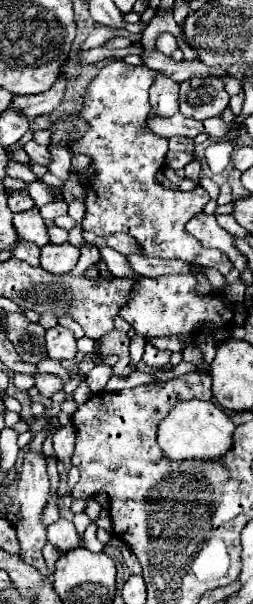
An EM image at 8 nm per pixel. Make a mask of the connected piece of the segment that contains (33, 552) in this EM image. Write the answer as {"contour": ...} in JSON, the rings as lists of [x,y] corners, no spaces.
{"contour":[[[32,452],[26,454],[22,470],[20,470],[20,480],[18,480],[18,504],[20,504],[20,522],[16,524],[16,532],[18,532],[18,542],[20,542],[20,560],[32,568],[36,568],[44,578],[50,576],[50,570],[44,562],[42,556],[42,548],[48,544],[48,532],[46,532],[46,524],[42,524],[42,514],[44,508],[48,506],[50,500],[50,482],[48,482],[48,472],[46,472],[46,460],[44,456],[36,456]]]}

